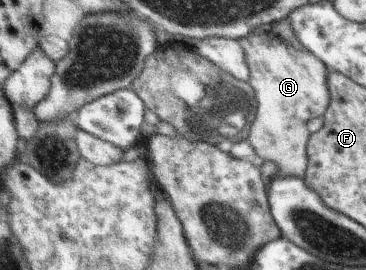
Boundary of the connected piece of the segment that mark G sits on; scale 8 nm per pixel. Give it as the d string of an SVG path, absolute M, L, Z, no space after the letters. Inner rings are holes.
M259 29L259 31L247 33L237 43L246 53L247 63L251 63L249 77L246 82L254 90L257 102L257 110L254 120L249 128L248 144L252 147L255 156L263 160L273 161L277 167L275 178L303 177L306 168L306 141L310 133L305 128L305 123L312 117L319 117L326 110L329 96L326 88L326 67L320 59L305 49L296 50L284 44L275 34Z

